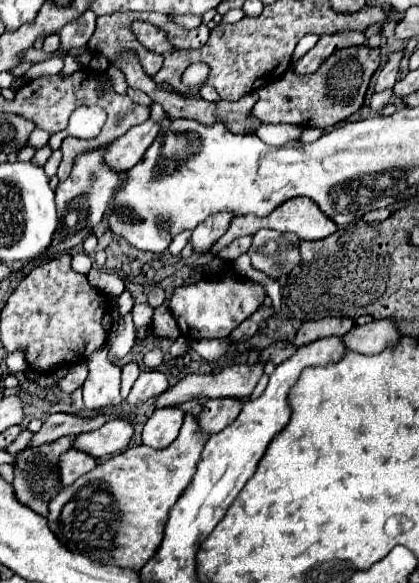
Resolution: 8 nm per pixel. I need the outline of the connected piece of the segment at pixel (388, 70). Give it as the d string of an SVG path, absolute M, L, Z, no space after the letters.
M394 52L390 56L390 60L386 62L386 66L378 72L378 80L376 80L376 92L382 92L382 90L392 90L396 80L398 80L398 64L400 64L400 58L402 58L402 52Z

